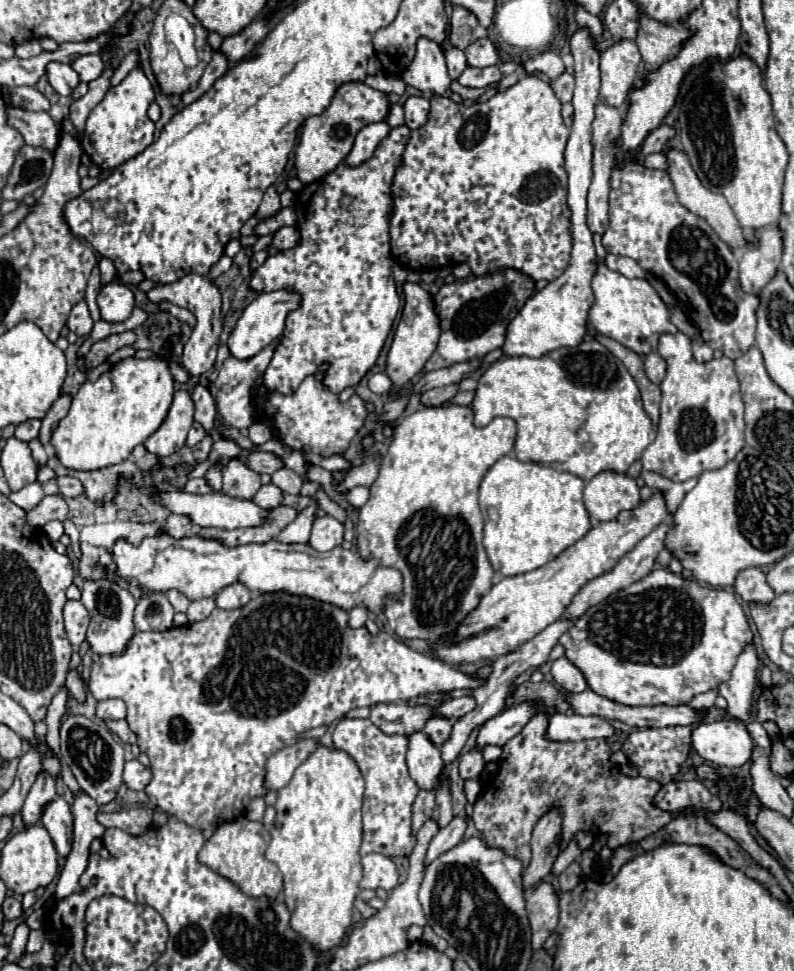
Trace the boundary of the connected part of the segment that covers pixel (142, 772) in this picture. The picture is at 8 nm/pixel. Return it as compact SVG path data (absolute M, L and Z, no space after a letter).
M132 759L124 765L124 775L122 775L124 783L134 789L134 791L144 791L146 785L152 781L152 771L148 767L144 767L140 761Z

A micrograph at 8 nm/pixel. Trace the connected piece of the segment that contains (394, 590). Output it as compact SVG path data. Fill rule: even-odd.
M158 529L154 535L142 539L140 545L132 545L126 539L118 539L110 553L112 553L112 561L114 561L114 575L120 577L122 581L126 581L126 583L136 581L148 593L162 593L162 591L166 593L170 589L176 589L182 595L186 595L190 601L214 597L224 587L236 583L236 581L246 585L250 591L258 591L260 595L290 593L290 595L324 601L324 603L336 605L344 611L352 611L354 607L360 605L360 607L372 611L374 615L384 613L388 597L392 597L394 601L402 601L402 597L404 597L404 591L402 591L404 579L398 569L384 567L384 565L380 565L380 561L376 557L364 559L358 551L346 551L342 547L334 547L332 551L318 553L308 543L282 543L278 539L272 539L268 543L246 543L246 545L228 547L224 541L220 541L216 537L190 535L190 537L174 539L164 529Z

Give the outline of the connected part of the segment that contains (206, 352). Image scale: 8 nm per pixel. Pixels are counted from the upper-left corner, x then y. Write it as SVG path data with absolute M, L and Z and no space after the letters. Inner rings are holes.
M188 273L182 281L170 283L170 285L160 285L148 291L148 299L152 303L160 303L164 299L170 299L170 303L184 307L188 311L192 311L196 315L196 327L190 335L190 339L184 345L184 353L182 353L182 367L192 375L192 377L202 377L206 375L216 361L216 349L218 349L218 337L222 331L222 315L220 315L220 305L222 305L222 297L220 291L214 287L214 283L202 275L196 273Z

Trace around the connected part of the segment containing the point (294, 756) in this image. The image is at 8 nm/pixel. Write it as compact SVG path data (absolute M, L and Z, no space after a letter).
M306 739L298 741L292 747L284 747L276 751L268 761L266 761L266 777L264 777L264 787L268 791L278 791L286 787L292 779L294 769L310 755L310 749L314 749L316 739Z

